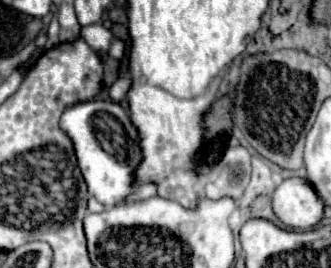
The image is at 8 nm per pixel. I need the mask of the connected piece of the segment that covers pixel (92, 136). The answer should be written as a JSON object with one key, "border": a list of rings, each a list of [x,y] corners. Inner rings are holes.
{"border":[[[84,101],[68,107],[60,119],[62,129],[70,135],[80,171],[88,185],[88,193],[94,195],[102,205],[114,207],[128,199],[134,191],[134,171],[142,163],[140,137],[132,125],[126,109],[114,101]]]}

